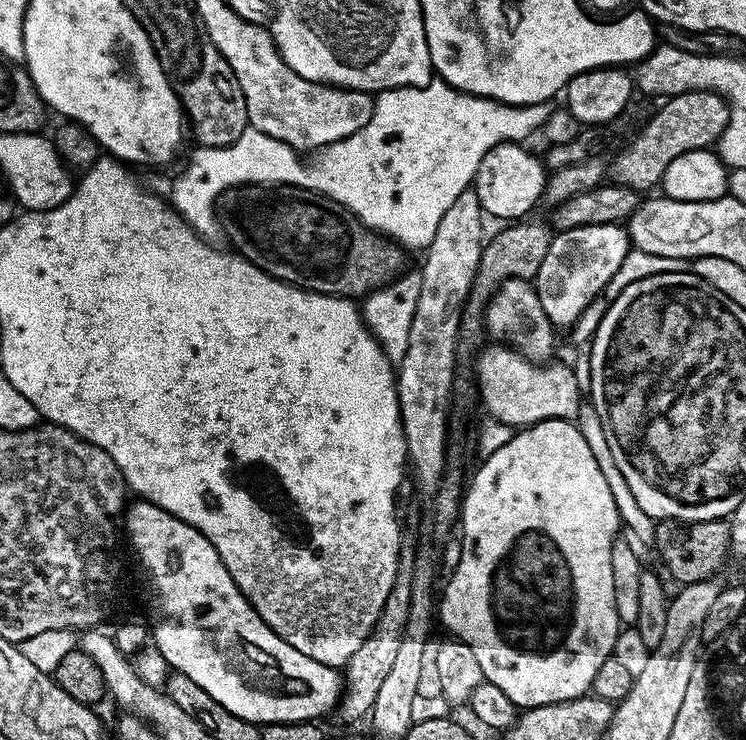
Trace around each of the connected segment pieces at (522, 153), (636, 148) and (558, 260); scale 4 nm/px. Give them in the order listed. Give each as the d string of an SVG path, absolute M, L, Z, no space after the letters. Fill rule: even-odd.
M520 142L499 144L494 146L482 158L482 162L476 171L474 190L478 194L480 207L489 217L497 216L500 222L516 222L527 217L528 212L544 196L546 183L546 168L539 155L524 149Z
M683 92L677 96L667 97L661 104L664 105L661 106L660 112L654 113L641 126L640 133L633 138L628 148L624 149L612 164L610 162L607 165L606 176L611 183L621 184L623 188L633 188L635 192L641 194L647 193L647 188L652 188L655 184L657 187L663 181L666 166L670 166L670 162L674 162L674 158L694 150L711 149L726 130L730 118L727 100L716 92Z
M620 224L578 226L574 230L556 232L550 250L546 250L546 258L542 258L542 266L534 277L542 310L546 310L546 318L550 318L553 326L560 330L571 329L582 310L586 310L586 306L603 293L629 251L628 229Z

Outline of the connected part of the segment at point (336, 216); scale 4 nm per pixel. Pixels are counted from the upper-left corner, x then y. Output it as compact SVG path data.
M241 186L223 197L218 208L218 219L223 235L232 236L231 247L239 255L266 274L292 284L295 288L305 288L307 292L363 298L369 292L384 287L389 280L395 280L406 268L405 249L395 240L367 228L348 208L328 196L307 192L305 188Z

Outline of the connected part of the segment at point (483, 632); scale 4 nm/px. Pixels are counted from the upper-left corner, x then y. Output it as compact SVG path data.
M543 420L537 424L530 424L521 427L511 438L510 442L506 442L506 446L502 446L502 450L498 450L498 454L490 454L483 461L484 465L477 470L473 476L470 476L470 483L467 485L464 499L462 501L462 528L464 524L464 541L460 544L460 561L456 564L456 569L452 572L452 577L448 580L448 585L444 588L444 593L438 596L438 620L449 628L451 635L455 639L462 640L470 646L470 650L474 650L474 658L478 658L478 666L482 666L482 674L487 683L498 686L498 690L502 690L502 694L506 694L506 698L510 698L510 702L514 702L517 709L527 710L537 708L538 706L546 706L547 704L561 704L567 700L573 700L579 696L586 696L592 692L592 683L594 682L594 674L598 674L598 670L602 667L602 662L606 662L608 656L613 655L616 647L616 635L622 630L622 625L616 607L614 606L614 573L610 571L610 550L612 543L618 539L618 533L621 531L622 521L620 511L614 502L614 494L610 494L610 486L606 482L606 474L602 474L602 470L598 466L598 458L594 458L594 450L590 450L590 445L586 442L586 438L581 434L579 427L571 420Z

